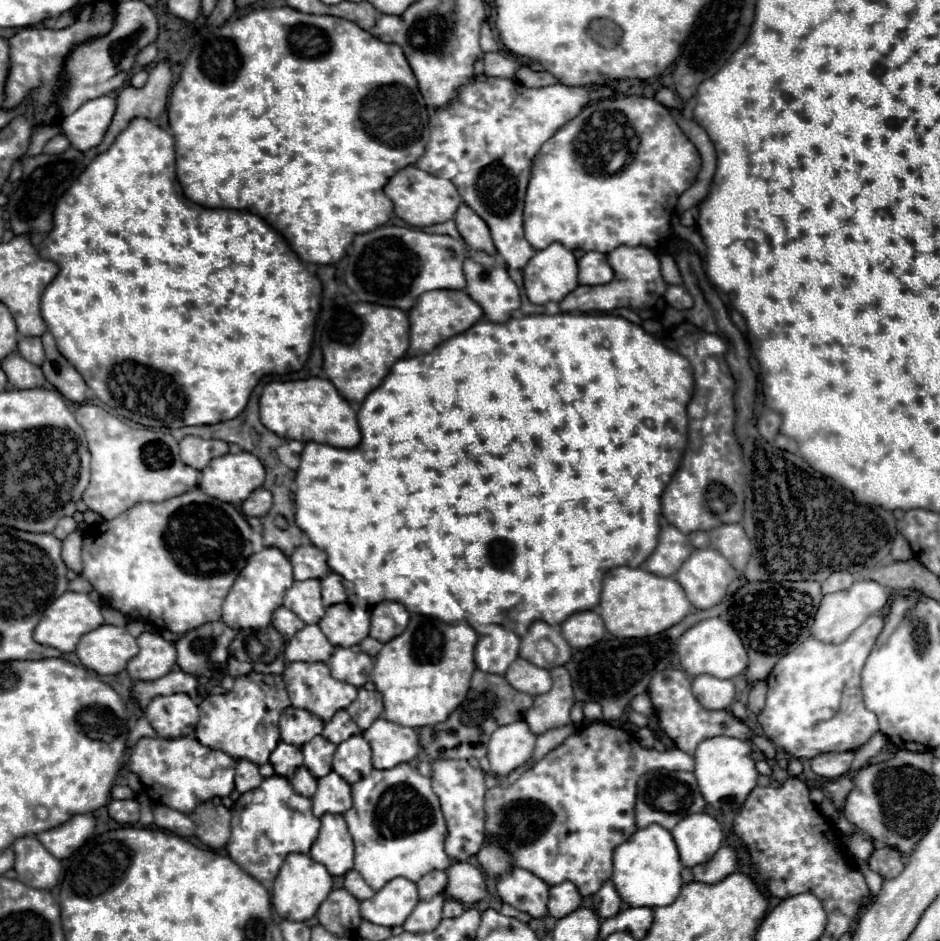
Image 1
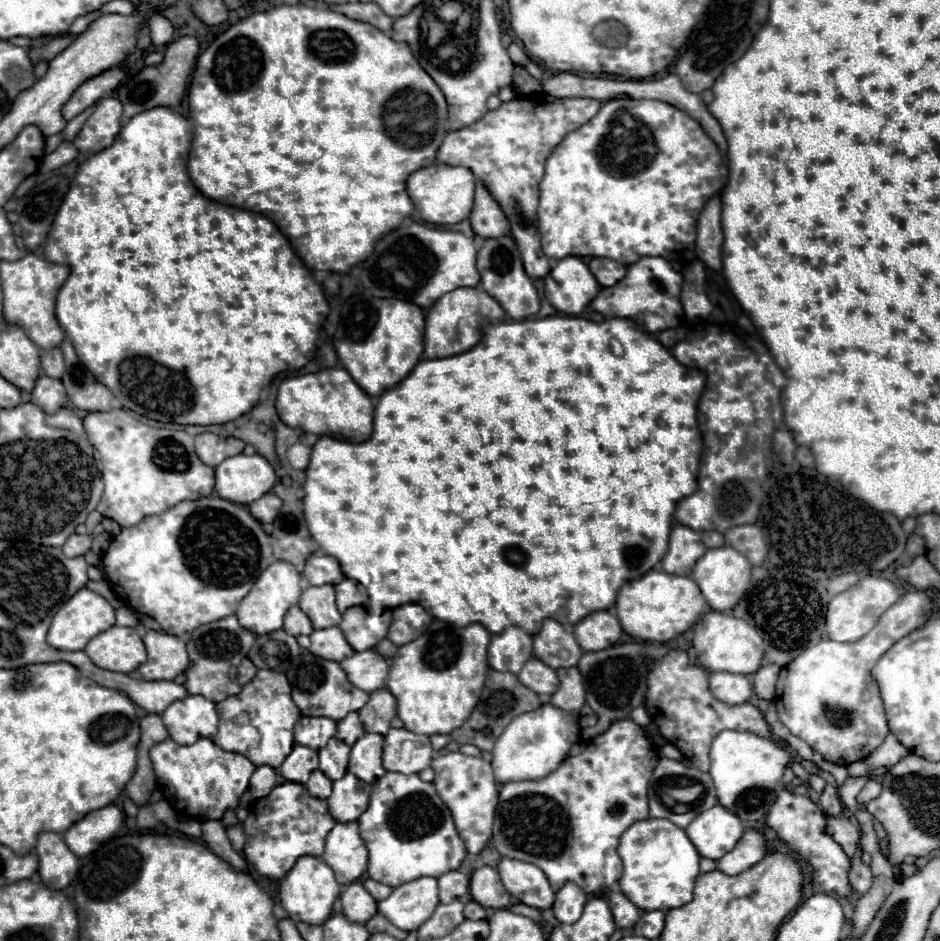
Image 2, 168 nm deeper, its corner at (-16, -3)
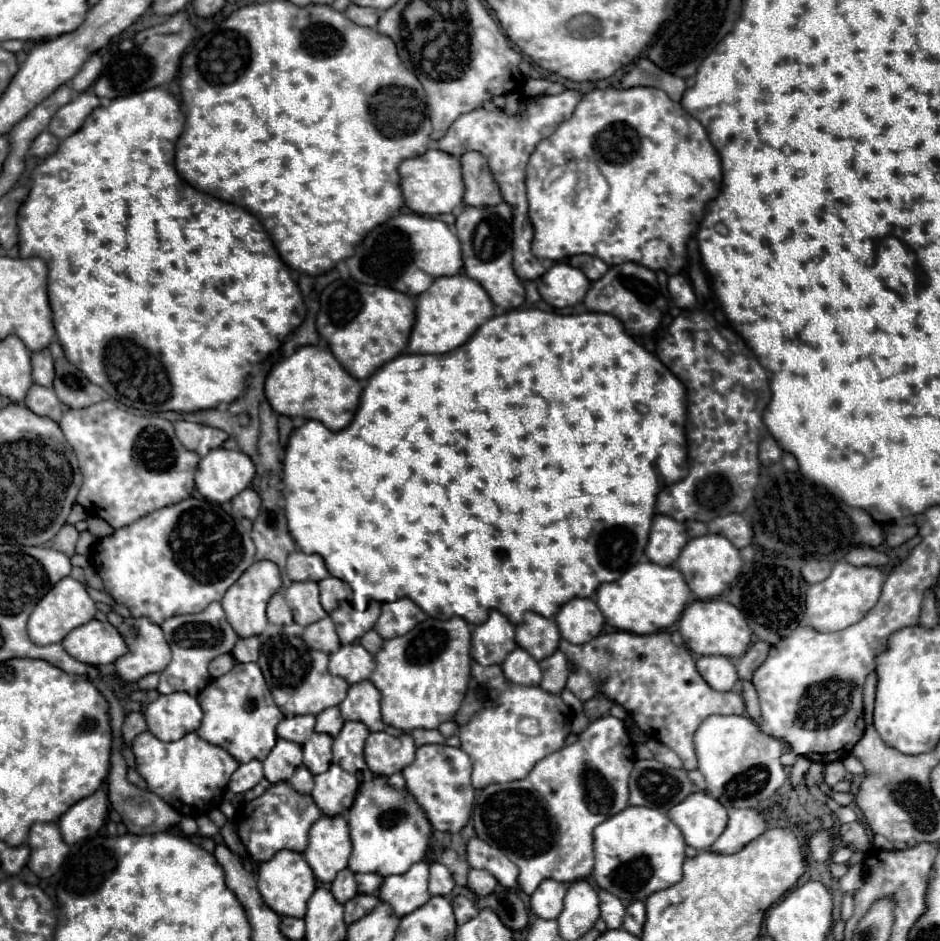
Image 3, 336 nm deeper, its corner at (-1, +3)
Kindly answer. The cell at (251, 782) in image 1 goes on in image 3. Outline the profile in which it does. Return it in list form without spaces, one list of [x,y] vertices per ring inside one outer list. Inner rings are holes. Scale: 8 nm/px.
[[[255,759],[255,761],[243,763],[233,773],[233,777],[229,781],[229,791],[233,791],[233,793],[245,793],[245,791],[253,789],[261,779],[263,779],[263,765],[261,765],[261,761]]]

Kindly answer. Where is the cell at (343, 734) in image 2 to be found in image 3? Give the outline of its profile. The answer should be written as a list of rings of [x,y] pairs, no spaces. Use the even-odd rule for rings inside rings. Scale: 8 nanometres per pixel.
[[[329,707],[325,711],[321,711],[317,715],[317,725],[315,725],[315,731],[319,733],[327,733],[331,737],[337,737],[337,733],[341,731],[341,725],[343,725],[343,717],[339,713],[339,707]]]

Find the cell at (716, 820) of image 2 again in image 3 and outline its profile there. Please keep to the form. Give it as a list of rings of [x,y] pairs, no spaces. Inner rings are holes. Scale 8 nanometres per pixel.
[[[699,791],[669,811],[669,819],[681,829],[685,843],[697,851],[709,849],[725,831],[727,809],[707,793]]]

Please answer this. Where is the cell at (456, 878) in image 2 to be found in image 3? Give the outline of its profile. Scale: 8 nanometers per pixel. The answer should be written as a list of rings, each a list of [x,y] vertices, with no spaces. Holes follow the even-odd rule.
[[[439,861],[429,863],[429,893],[431,895],[449,895],[455,887],[453,873]]]

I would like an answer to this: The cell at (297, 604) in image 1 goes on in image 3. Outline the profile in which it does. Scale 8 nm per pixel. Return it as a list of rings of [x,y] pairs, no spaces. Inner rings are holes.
[[[313,581],[291,583],[285,589],[285,599],[293,611],[293,619],[299,625],[311,625],[327,615],[327,611],[319,603],[319,587]]]

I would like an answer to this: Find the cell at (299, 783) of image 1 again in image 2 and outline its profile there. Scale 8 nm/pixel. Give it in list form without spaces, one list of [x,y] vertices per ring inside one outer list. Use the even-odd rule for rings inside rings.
[[[312,771],[308,783],[306,783],[306,789],[310,791],[312,797],[318,797],[318,799],[326,799],[330,797],[332,793],[332,781],[322,773],[322,771]]]

